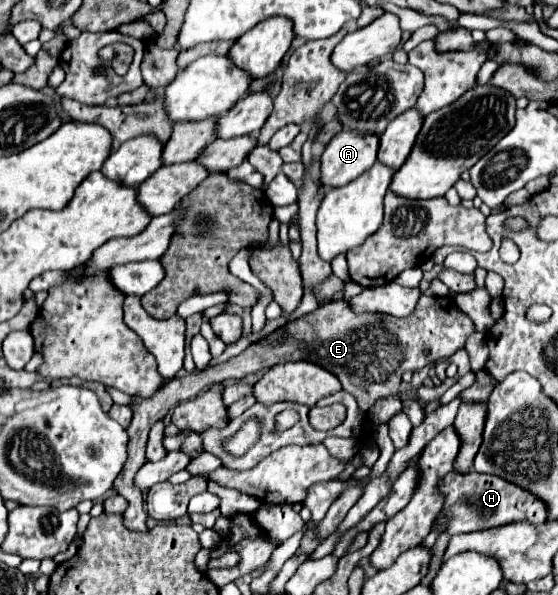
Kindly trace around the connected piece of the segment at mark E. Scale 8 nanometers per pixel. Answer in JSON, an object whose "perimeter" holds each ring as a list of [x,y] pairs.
{"perimeter":[[[420,296],[414,312],[406,318],[388,318],[386,314],[352,314],[348,302],[328,302],[320,306],[316,312],[288,322],[284,328],[276,330],[268,338],[264,338],[258,344],[252,344],[246,352],[240,356],[218,364],[204,368],[200,372],[192,372],[184,378],[172,378],[164,384],[164,388],[154,394],[148,400],[136,398],[136,404],[132,404],[134,418],[128,426],[128,460],[118,474],[118,480],[114,482],[116,492],[128,500],[128,510],[124,512],[124,524],[132,530],[148,530],[146,528],[146,512],[144,512],[144,500],[140,488],[134,486],[136,472],[146,462],[146,440],[150,426],[164,418],[168,410],[176,402],[184,402],[190,398],[196,398],[198,392],[208,384],[220,384],[228,378],[242,380],[246,374],[258,372],[262,368],[272,368],[276,364],[284,362],[296,362],[296,360],[308,360],[318,366],[324,366],[332,374],[336,374],[342,380],[342,386],[346,392],[354,394],[358,400],[360,414],[366,414],[370,406],[388,394],[396,394],[400,386],[400,378],[406,370],[418,372],[428,364],[434,364],[442,358],[452,356],[456,350],[460,350],[466,344],[466,338],[474,332],[472,320],[458,310],[452,298],[432,298],[432,296]]]}

